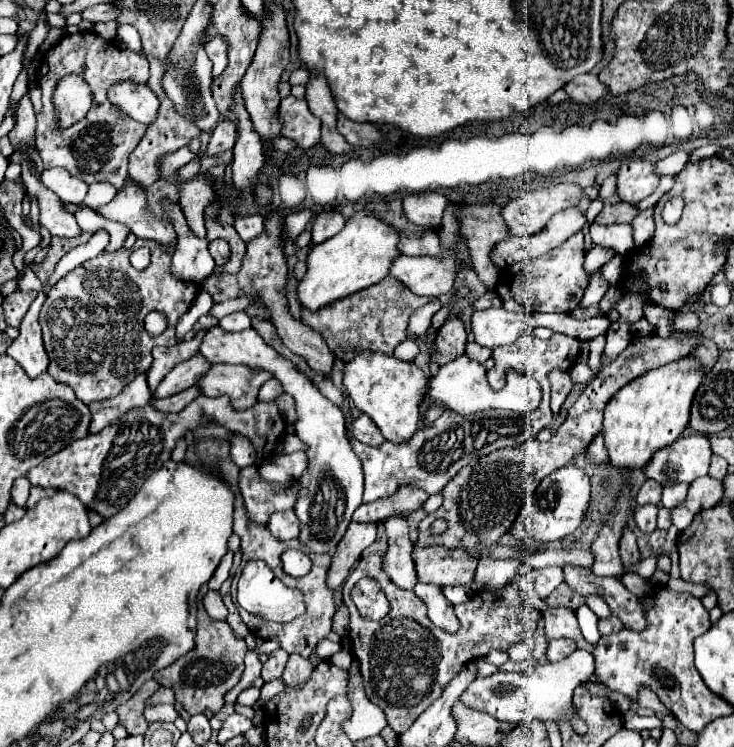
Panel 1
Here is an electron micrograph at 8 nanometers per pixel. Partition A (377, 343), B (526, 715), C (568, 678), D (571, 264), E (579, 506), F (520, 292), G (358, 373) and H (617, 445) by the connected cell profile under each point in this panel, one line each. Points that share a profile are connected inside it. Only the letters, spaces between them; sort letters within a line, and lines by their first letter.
A
B C
D F
E
G
H

